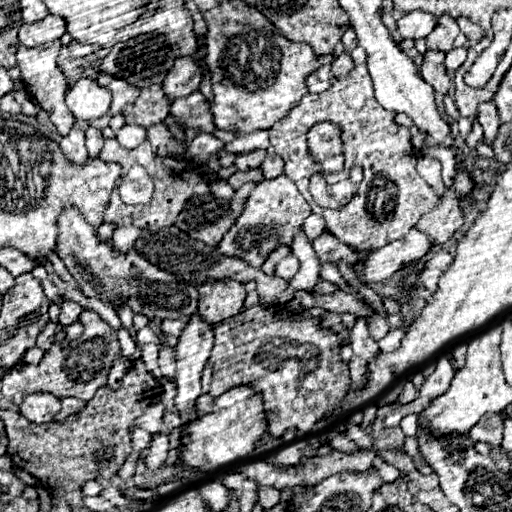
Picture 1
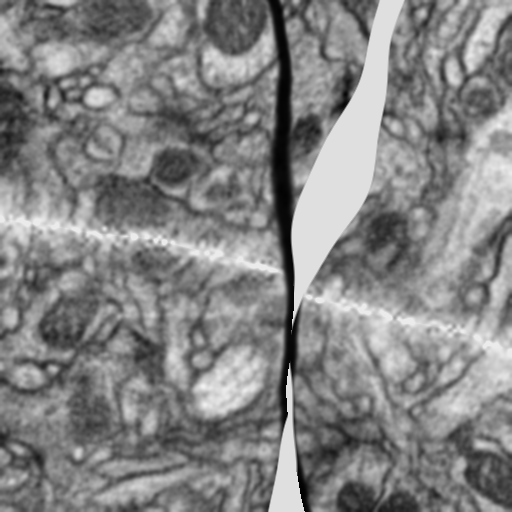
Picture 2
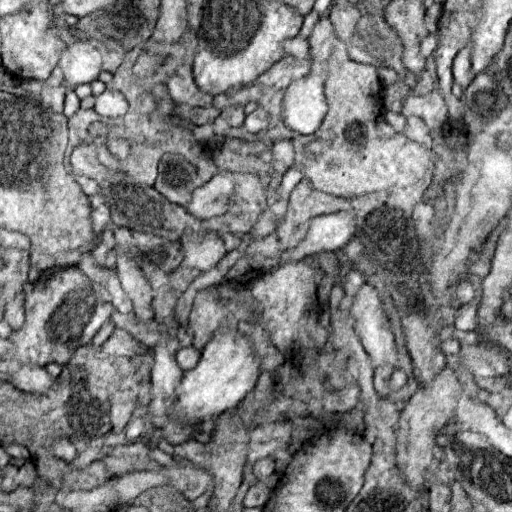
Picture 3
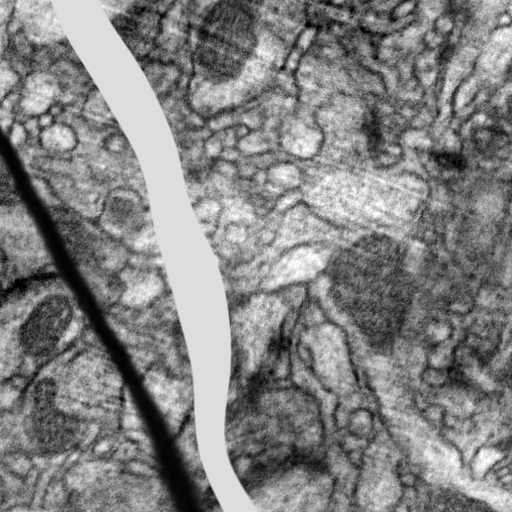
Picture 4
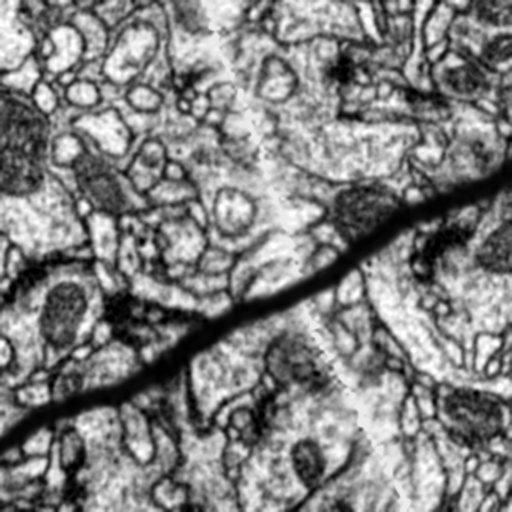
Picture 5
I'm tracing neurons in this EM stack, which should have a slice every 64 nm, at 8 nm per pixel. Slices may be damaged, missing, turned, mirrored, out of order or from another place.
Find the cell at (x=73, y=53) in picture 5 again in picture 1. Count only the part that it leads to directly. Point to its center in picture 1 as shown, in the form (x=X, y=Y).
(x=86, y=101)

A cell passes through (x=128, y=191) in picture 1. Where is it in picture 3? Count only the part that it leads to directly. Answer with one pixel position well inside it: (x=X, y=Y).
(x=119, y=148)

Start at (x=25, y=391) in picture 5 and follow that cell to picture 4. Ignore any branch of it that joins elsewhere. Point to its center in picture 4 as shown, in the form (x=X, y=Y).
(x=1, y=397)

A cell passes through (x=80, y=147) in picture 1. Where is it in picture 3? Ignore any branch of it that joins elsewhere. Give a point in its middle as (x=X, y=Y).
(x=54, y=98)

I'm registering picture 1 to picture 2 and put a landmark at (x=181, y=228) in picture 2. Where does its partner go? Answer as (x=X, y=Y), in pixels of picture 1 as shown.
(x=211, y=269)

